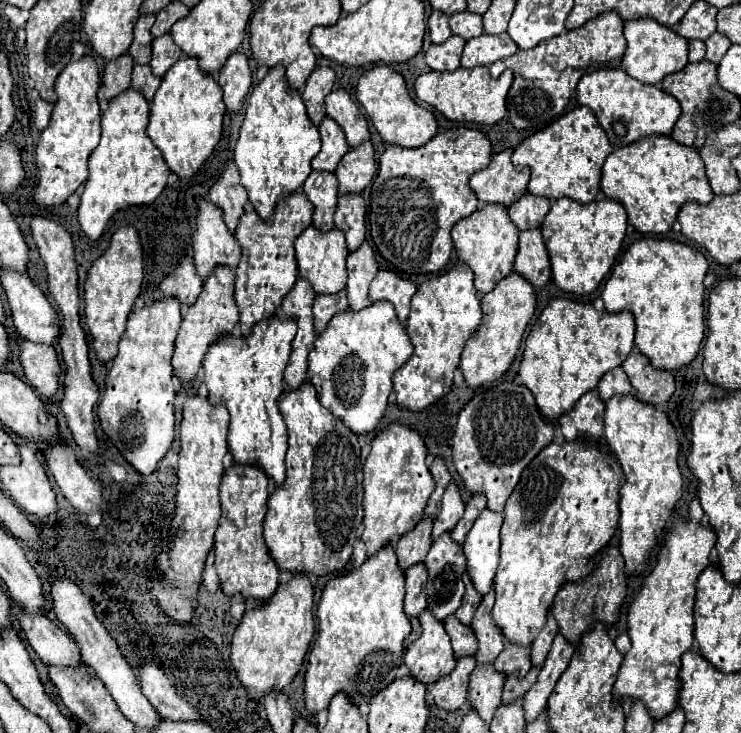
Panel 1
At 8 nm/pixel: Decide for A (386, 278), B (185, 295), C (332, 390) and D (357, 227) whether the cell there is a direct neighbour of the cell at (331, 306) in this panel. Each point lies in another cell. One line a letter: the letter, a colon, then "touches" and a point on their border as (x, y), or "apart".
A: apart
B: apart
C: touches (331, 318)
D: apart

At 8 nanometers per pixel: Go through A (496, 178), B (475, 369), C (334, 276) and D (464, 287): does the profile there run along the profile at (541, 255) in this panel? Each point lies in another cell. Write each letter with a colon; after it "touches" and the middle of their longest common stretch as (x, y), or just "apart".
A: apart
B: touches (525, 278)
C: apart
D: apart

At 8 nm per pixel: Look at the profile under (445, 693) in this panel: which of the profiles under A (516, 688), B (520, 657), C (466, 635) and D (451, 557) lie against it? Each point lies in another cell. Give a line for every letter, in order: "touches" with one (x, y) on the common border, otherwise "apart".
A: apart
B: apart
C: touches (465, 656)
D: apart

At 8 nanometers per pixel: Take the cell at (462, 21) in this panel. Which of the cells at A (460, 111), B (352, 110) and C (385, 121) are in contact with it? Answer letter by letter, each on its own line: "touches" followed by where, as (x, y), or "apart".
A: apart
B: apart
C: apart

